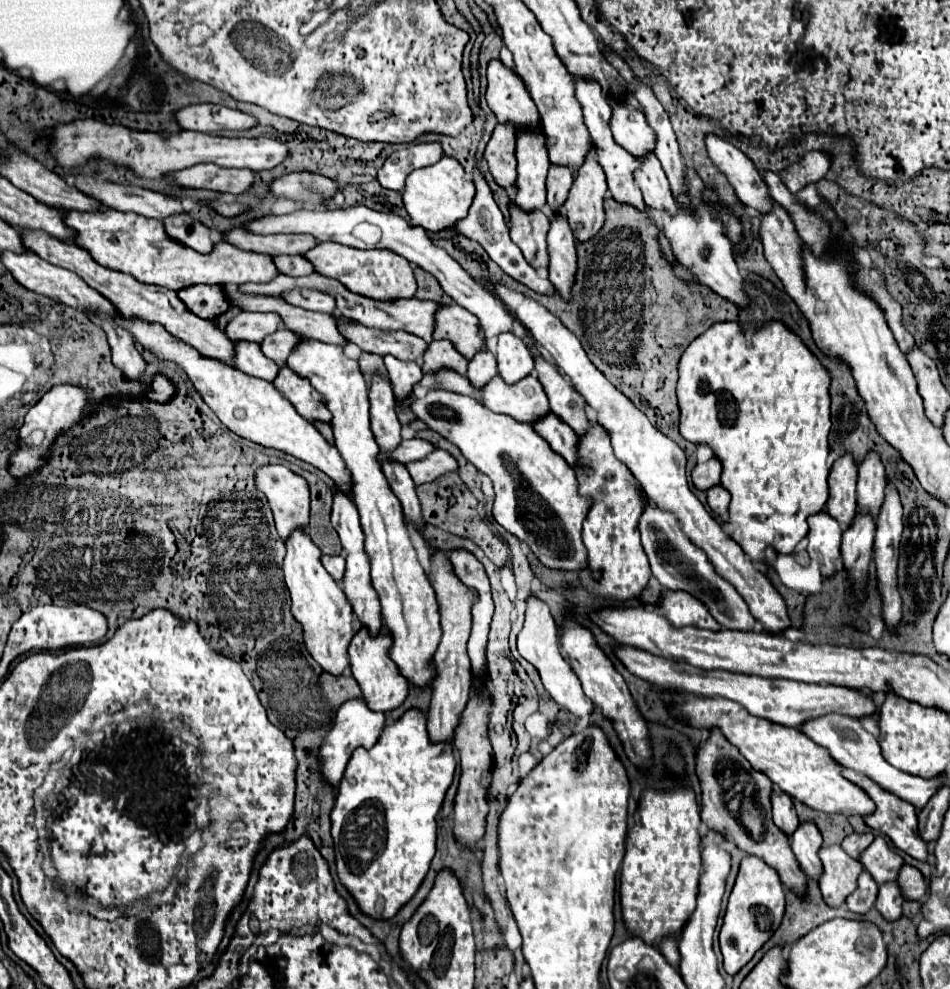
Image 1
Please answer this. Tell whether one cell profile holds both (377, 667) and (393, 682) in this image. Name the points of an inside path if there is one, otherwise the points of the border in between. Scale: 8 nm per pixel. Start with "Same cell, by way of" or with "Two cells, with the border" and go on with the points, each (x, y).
Same cell, by way of (384, 676)

